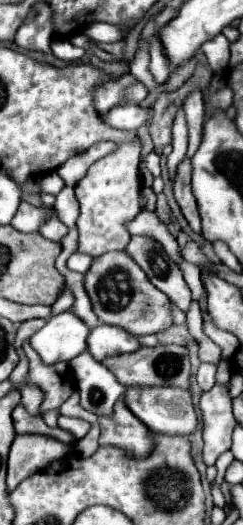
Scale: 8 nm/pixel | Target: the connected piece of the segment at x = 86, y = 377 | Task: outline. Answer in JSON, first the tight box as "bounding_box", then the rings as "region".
{"bounding_box":[70,353,122,415],"region":[[[82,353],[70,361],[80,391],[80,405],[96,415],[112,415],[114,403],[122,397],[122,387],[114,373],[102,363],[92,359],[90,353]]]}

